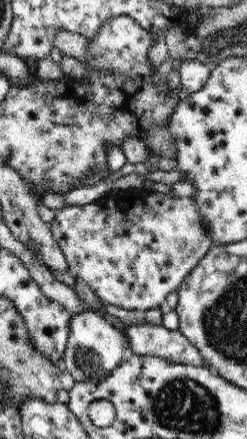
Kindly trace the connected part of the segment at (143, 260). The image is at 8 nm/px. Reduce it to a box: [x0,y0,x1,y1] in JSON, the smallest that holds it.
[49,186,215,310]

